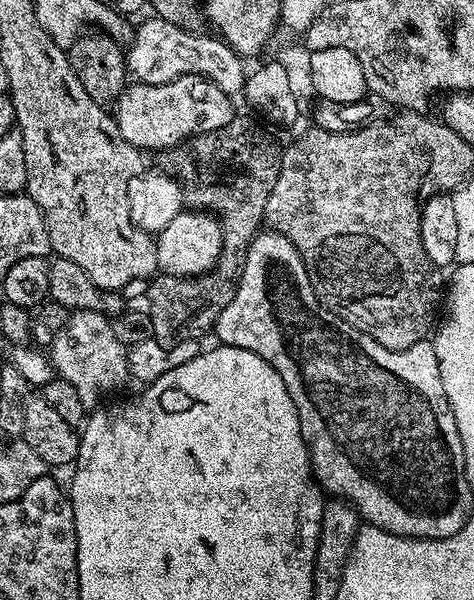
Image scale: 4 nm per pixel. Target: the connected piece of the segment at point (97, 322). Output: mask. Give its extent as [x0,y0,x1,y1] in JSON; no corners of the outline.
[49,310,128,409]

